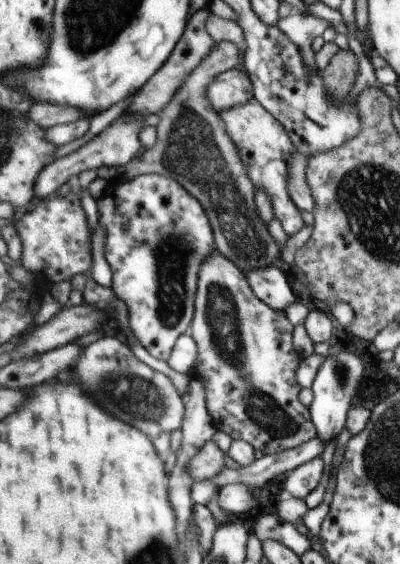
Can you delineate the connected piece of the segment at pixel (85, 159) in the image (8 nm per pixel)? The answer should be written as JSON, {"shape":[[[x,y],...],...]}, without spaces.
{"shape":[[[122,115],[106,126],[96,137],[86,142],[85,145],[64,157],[55,159],[47,168],[44,168],[44,171],[36,177],[36,200],[54,194],[64,183],[70,181],[73,176],[78,177],[82,171],[96,169],[103,165],[106,165],[106,167],[122,167],[133,159],[140,159],[138,153],[142,152],[143,148],[140,145],[139,134],[144,127],[136,119],[136,115],[132,119],[126,117],[126,121],[120,121],[120,119],[122,119]]]}

